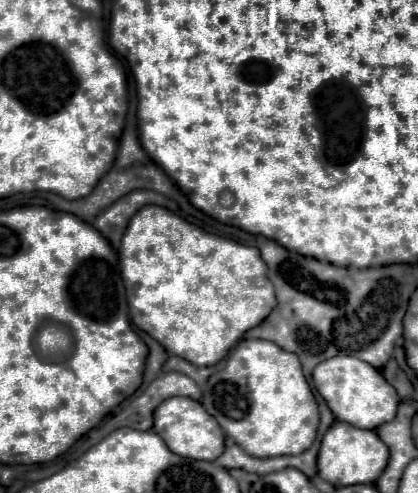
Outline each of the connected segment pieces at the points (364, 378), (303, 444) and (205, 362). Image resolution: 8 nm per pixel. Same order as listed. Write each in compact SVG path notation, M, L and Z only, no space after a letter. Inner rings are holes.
M337 356L329 358L315 366L313 370L315 388L319 394L327 400L327 406L335 414L337 420L353 424L357 428L375 430L377 426L391 422L397 414L399 396L397 390L383 378L381 370L369 366L367 362L361 362L353 356Z
M241 340L231 350L227 366L213 372L205 382L201 404L205 410L209 410L209 414L213 414L213 418L217 418L219 426L229 438L233 438L247 454L257 458L301 454L313 444L319 428L319 404L311 392L309 382L303 378L297 354L281 350L275 342L269 340Z
M145 206L131 218L121 240L119 260L133 324L153 336L169 354L181 356L195 366L213 366L225 358L237 340L249 328L261 324L277 304L273 284L255 284L257 278L267 278L259 248L209 234L161 206Z

